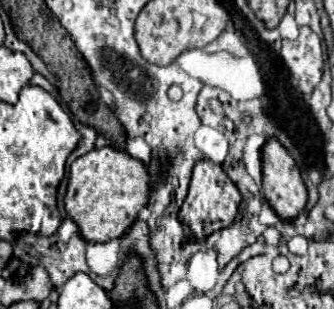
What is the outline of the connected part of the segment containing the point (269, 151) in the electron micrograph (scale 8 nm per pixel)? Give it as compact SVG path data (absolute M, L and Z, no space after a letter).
M268 138L262 148L262 178L264 198L282 220L292 220L304 210L306 186L294 158L278 138Z

